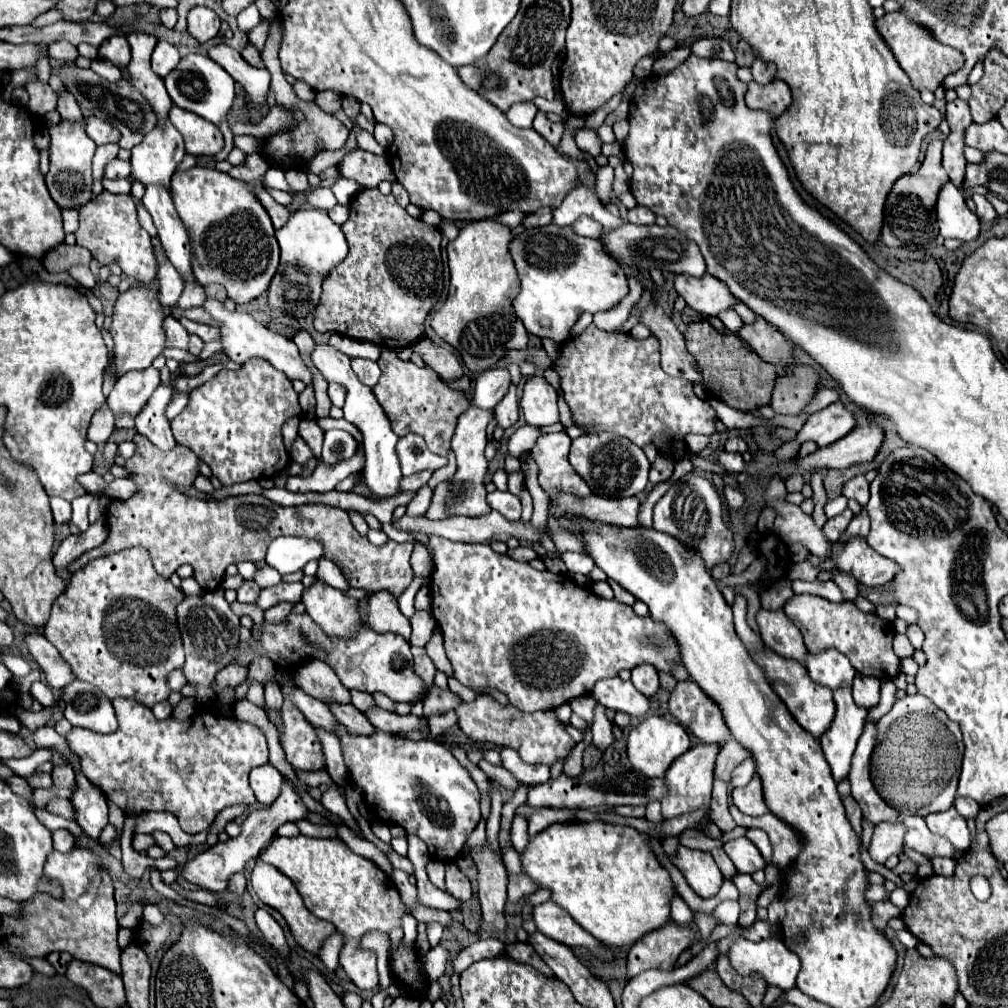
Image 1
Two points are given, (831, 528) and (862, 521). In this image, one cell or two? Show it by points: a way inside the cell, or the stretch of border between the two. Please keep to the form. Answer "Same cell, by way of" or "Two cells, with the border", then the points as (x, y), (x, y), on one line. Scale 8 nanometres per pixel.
Two cells, with the border (836, 545), (843, 531), (847, 530), (854, 515)

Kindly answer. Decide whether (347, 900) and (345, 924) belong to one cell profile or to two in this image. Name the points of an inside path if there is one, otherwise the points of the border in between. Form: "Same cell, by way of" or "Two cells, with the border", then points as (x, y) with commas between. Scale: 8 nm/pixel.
Same cell, by way of (346, 923)

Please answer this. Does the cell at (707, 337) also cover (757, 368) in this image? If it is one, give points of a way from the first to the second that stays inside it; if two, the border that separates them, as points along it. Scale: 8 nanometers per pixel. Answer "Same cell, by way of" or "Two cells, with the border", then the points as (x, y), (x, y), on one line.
Same cell, by way of (729, 360)

